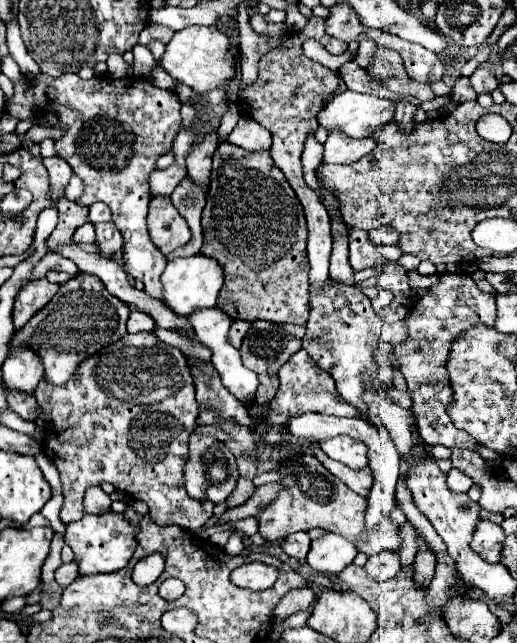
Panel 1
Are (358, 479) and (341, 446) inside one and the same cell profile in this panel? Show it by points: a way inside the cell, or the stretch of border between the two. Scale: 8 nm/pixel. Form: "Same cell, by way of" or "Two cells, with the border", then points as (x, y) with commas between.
Two cells, with the border (320, 443), (322, 451), (325, 452), (325, 454), (329, 456), (329, 458), (342, 462), (343, 464), (349, 466), (349, 468), (361, 469), (368, 465)

